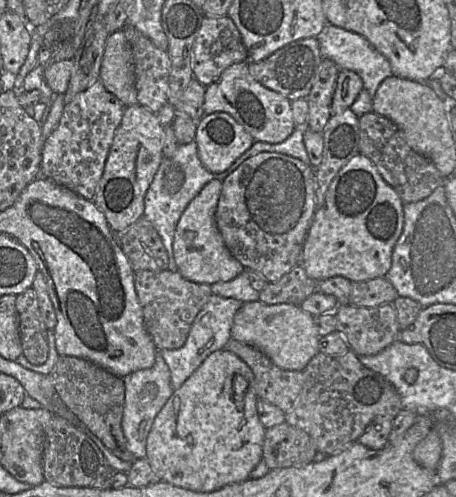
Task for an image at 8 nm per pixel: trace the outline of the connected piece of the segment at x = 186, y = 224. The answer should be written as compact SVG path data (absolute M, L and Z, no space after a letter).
M218 179L209 181L189 202L182 213L174 234L173 253L180 274L196 283L227 282L244 270L244 266L230 253L216 226L215 212L222 189Z

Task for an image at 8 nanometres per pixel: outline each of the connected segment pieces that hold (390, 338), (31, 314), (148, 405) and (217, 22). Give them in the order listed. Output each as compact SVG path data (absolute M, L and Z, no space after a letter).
M339 304L333 312L337 319L336 330L345 338L349 348L357 355L376 355L399 338L401 329L393 304L382 304L377 307Z
M29 288L17 295L14 306L19 317L22 354L30 363L41 365L49 353L48 328L43 321L34 289Z
M157 350L156 360L152 367L135 371L122 379L125 384L125 410L122 428L128 450L136 459L142 459L146 457L147 438L154 419L175 391L171 385L171 373L160 351Z
M204 16L192 50L193 78L202 85L215 82L222 72L232 64L248 61L248 53L233 20L228 16Z

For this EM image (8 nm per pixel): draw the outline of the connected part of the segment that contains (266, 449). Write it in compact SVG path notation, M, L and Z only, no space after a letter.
M287 421L265 430L262 460L270 470L307 465L317 452L311 436Z

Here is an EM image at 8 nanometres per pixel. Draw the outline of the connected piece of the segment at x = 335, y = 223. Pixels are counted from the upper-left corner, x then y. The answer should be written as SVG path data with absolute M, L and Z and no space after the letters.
M358 153L343 166L330 183L324 203L317 208L301 253L301 266L316 282L342 276L351 282L385 277L392 264L392 252L404 225L403 202L377 171L372 161Z

